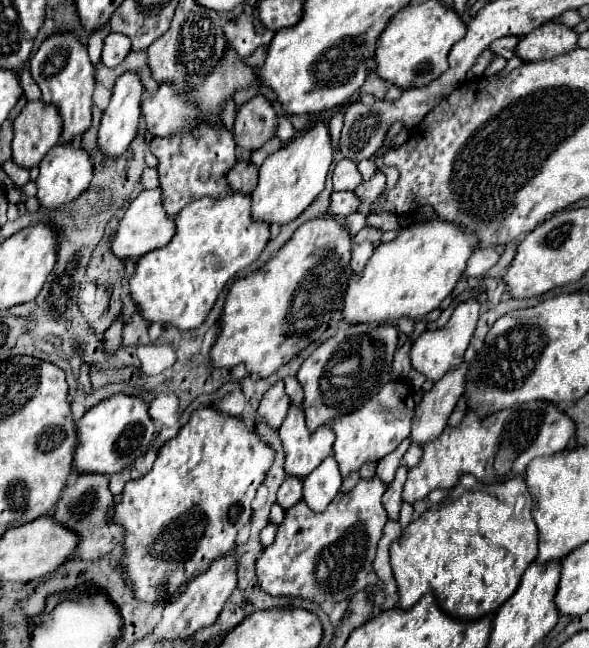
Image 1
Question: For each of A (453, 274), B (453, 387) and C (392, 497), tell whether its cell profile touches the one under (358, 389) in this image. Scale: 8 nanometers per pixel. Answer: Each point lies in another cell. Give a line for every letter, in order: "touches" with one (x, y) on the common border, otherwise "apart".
A: touches (367, 323)
B: apart
C: apart

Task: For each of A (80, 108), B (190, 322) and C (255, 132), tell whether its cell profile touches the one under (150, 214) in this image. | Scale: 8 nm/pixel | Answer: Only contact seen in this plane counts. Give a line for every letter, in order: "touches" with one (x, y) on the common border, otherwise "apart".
A: apart
B: touches (162, 246)
C: apart

